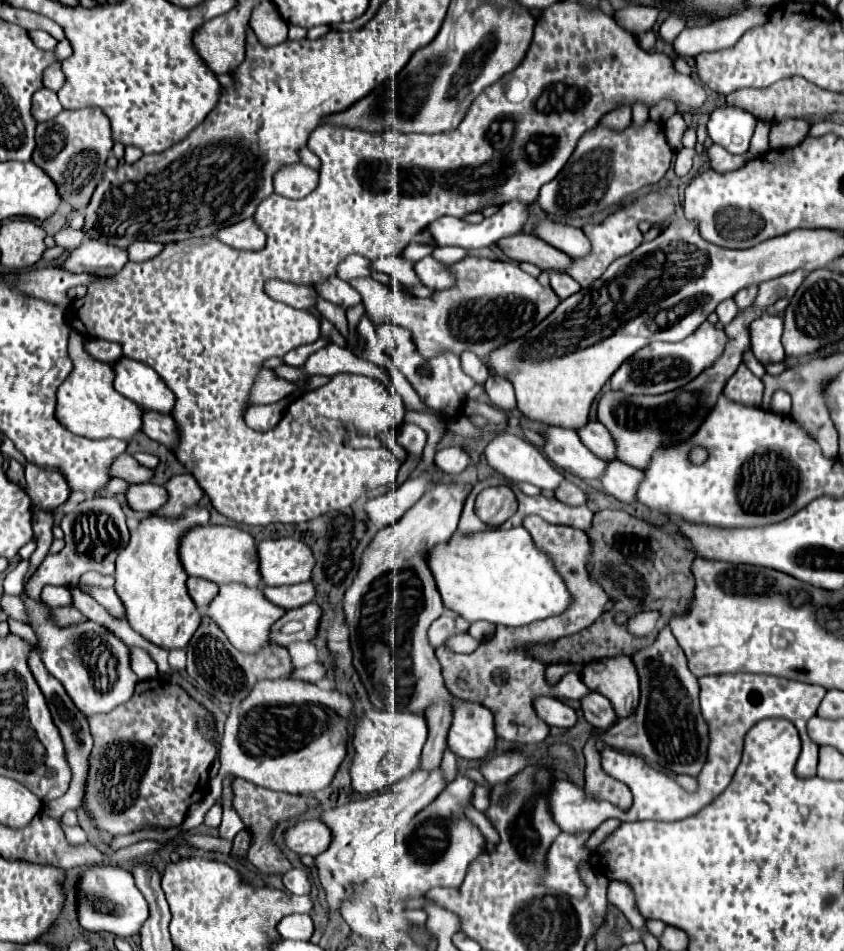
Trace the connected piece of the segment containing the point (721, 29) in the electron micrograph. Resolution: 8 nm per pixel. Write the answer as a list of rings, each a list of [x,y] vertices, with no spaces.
[[[749,8],[749,12],[741,12],[741,16],[729,16],[729,20],[721,20],[709,26],[693,26],[685,28],[673,42],[673,48],[679,56],[695,58],[701,52],[711,52],[719,48],[733,46],[747,30],[755,26],[763,26],[767,22],[769,8]]]

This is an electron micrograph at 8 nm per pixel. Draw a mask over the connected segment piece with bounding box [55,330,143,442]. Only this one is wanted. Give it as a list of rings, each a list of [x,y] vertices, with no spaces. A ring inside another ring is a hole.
[[[73,330],[69,338],[69,352],[71,352],[71,360],[75,362],[75,368],[69,380],[65,380],[65,384],[61,384],[57,392],[55,416],[61,424],[65,424],[65,428],[69,428],[77,436],[121,438],[129,442],[141,430],[143,410],[113,388],[113,368],[109,364],[101,364],[99,360],[87,356],[81,344],[83,344],[83,336]]]

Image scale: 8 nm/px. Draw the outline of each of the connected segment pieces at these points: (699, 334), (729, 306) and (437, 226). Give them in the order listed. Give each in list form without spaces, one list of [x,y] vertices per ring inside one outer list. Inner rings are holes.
[[[703,322],[691,336],[687,336],[681,342],[669,344],[669,342],[657,342],[641,348],[637,356],[631,356],[621,364],[621,368],[611,376],[611,390],[619,390],[625,394],[663,394],[671,392],[675,388],[685,386],[689,380],[693,380],[699,372],[709,368],[713,360],[723,352],[725,348],[725,332],[721,326],[713,326],[709,322]]]
[[[729,298],[729,300],[725,300],[725,302],[721,302],[719,306],[717,306],[717,316],[719,316],[719,322],[723,324],[723,326],[727,326],[735,316],[737,316],[737,312],[739,312],[739,308],[733,304],[733,300]]]
[[[503,204],[501,210],[497,214],[493,214],[491,218],[485,218],[481,224],[469,224],[465,220],[457,220],[451,216],[445,216],[433,224],[429,224],[429,232],[433,232],[433,238],[437,242],[437,246],[463,246],[463,248],[485,248],[485,246],[493,246],[497,244],[501,238],[513,236],[521,230],[521,226],[527,220],[527,206],[525,204]]]

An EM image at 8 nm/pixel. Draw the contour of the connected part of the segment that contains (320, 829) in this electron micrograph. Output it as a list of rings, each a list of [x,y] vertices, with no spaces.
[[[305,820],[287,832],[287,846],[299,856],[319,856],[333,842],[331,828],[321,820]]]

